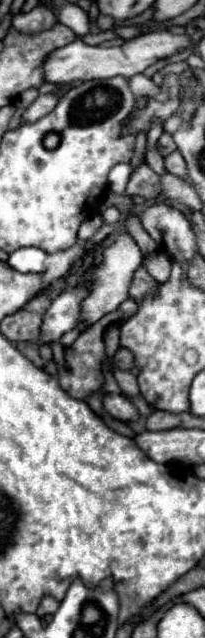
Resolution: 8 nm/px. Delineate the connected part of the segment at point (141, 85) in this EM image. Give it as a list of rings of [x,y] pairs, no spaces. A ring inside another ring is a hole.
[[[135,74],[133,78],[129,78],[129,90],[131,90],[133,94],[135,94],[135,92],[143,92],[143,94],[147,94],[147,96],[155,96],[157,100],[165,100],[165,98],[167,98],[167,94],[161,92],[161,90],[157,90],[155,84],[151,82],[151,78],[145,76],[145,74]]]

